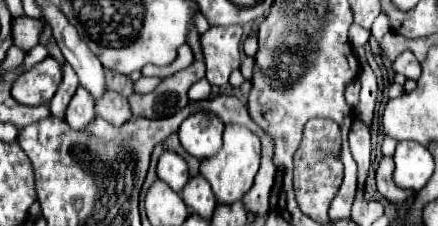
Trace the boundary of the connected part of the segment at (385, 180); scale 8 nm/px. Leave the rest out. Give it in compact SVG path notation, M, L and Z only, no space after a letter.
M384 155L376 169L376 187L380 195L386 197L388 201L406 201L410 195L414 195L414 191L398 189L392 181L392 171L394 171L394 161L390 155Z

